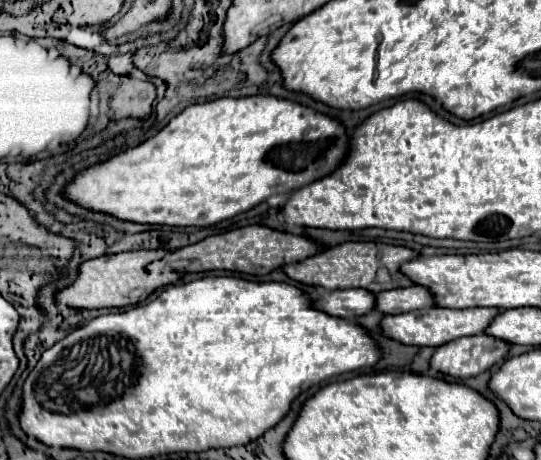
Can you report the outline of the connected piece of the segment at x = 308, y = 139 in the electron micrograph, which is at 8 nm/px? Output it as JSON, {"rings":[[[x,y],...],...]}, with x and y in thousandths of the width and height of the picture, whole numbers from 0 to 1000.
{"rings":[[[508,209],[405,213],[342,235],[316,257],[301,283],[257,317],[220,330],[190,357],[150,370],[113,422],[157,457],[201,465],[227,483],[383,496],[464,457],[501,422],[534,422],[538,413],[604,383],[634,348],[641,326],[645,291],[638,274],[549,222]]]}

